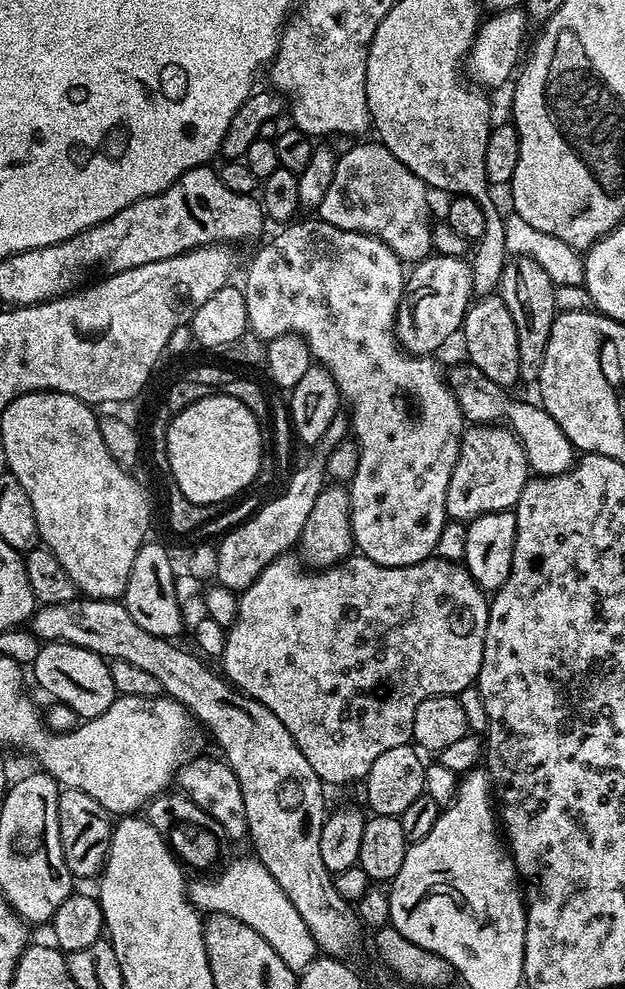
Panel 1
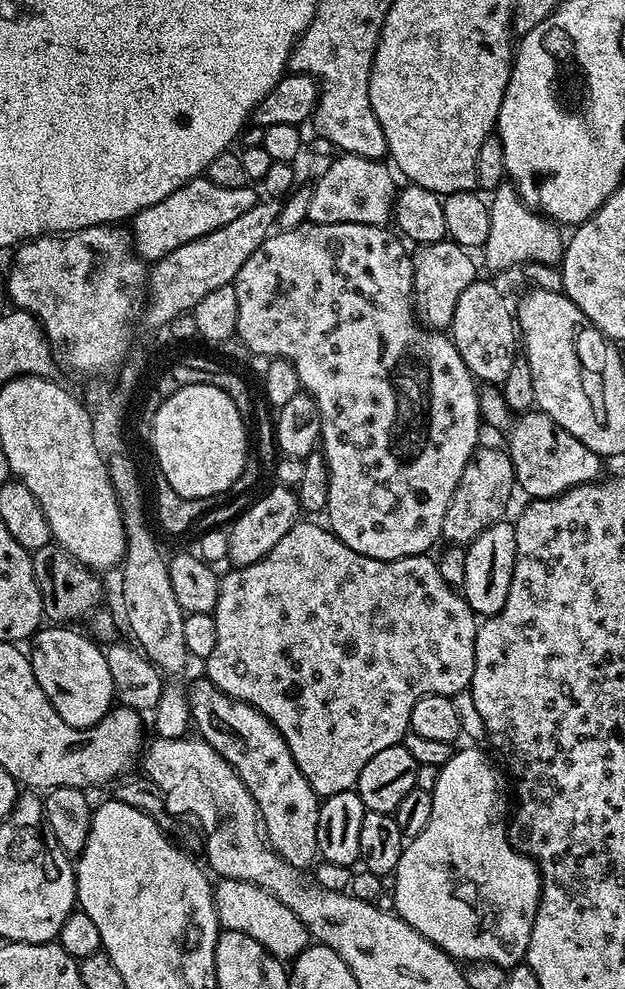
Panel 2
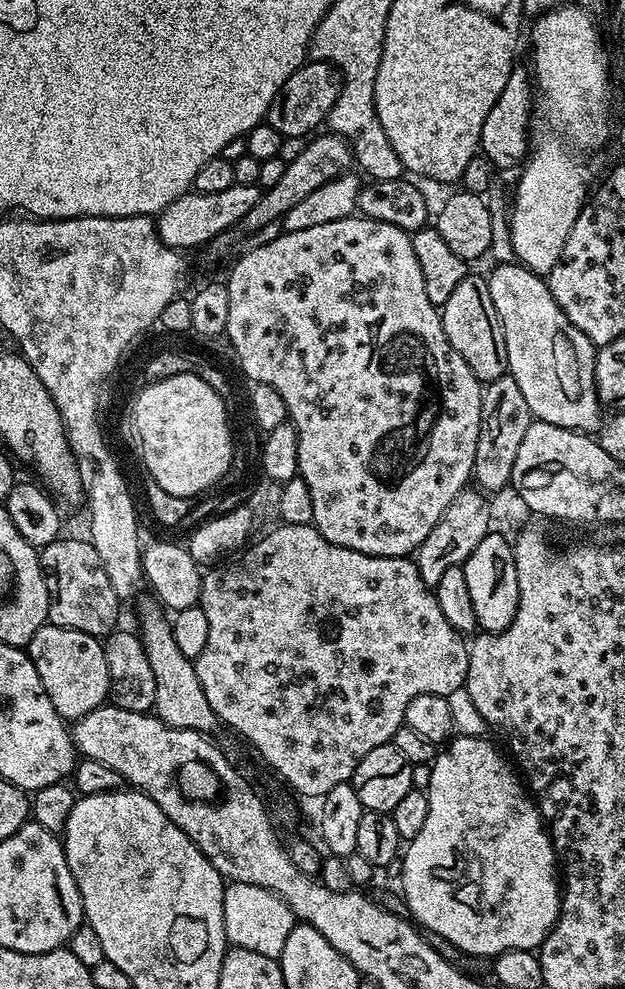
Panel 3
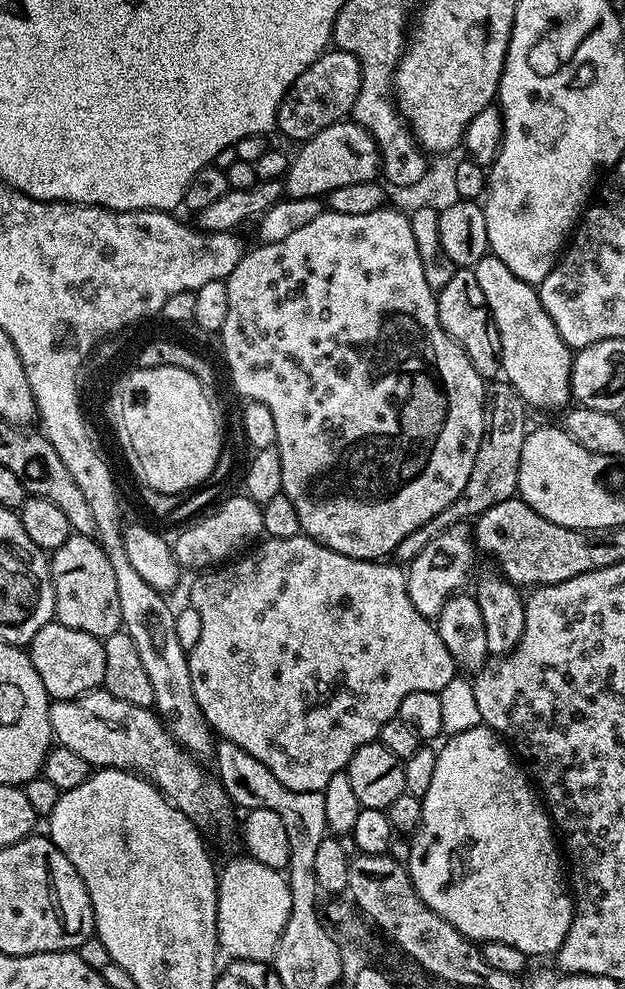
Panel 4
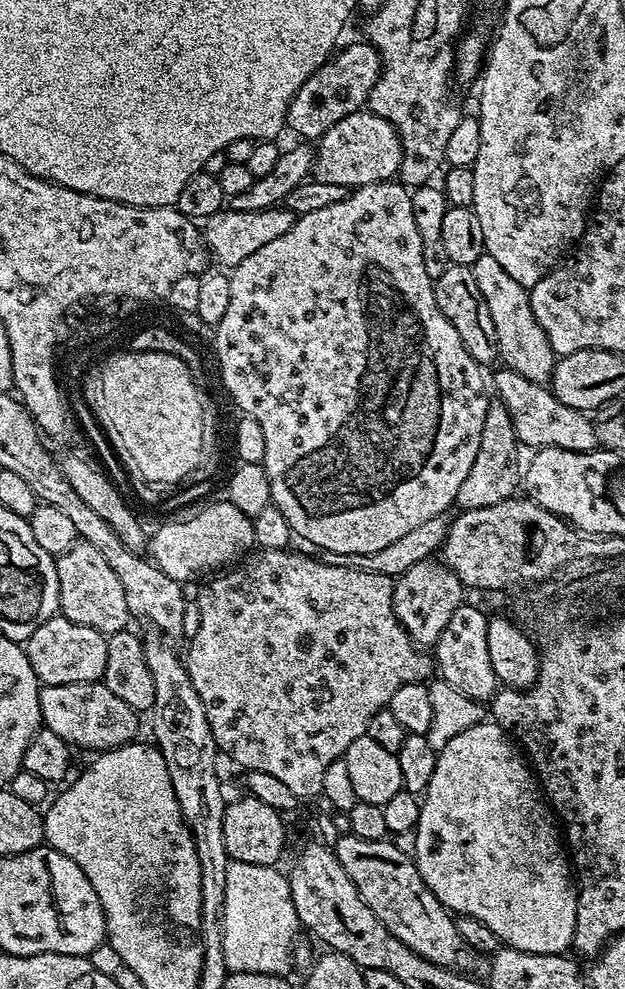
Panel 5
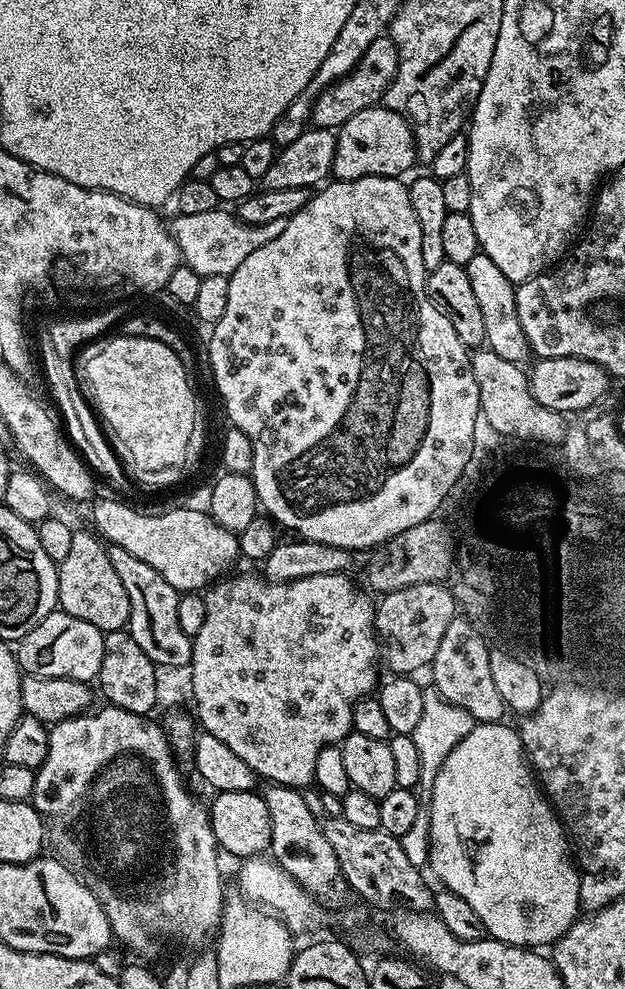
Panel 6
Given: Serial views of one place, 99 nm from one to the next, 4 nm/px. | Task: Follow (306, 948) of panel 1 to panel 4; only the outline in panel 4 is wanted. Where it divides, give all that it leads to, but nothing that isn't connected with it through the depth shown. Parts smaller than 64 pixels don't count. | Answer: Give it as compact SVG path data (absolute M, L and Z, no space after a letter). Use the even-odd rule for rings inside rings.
M251 858L232 860L218 872L218 914L216 915L216 939L219 947L232 960L271 961L276 954L276 947L282 938L286 918L290 918L292 899L287 875L281 869L262 866L262 862Z

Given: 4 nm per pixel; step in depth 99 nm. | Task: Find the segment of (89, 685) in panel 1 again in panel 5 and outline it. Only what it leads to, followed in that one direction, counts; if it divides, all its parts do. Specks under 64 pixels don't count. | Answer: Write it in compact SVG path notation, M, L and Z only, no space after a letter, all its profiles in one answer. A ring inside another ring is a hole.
M55 615L46 622L42 622L34 634L23 645L24 653L28 655L30 666L34 666L34 674L40 679L41 685L53 684L66 686L67 684L95 684L101 679L106 670L106 646L108 637L90 626L82 626L78 622L70 622L62 615Z

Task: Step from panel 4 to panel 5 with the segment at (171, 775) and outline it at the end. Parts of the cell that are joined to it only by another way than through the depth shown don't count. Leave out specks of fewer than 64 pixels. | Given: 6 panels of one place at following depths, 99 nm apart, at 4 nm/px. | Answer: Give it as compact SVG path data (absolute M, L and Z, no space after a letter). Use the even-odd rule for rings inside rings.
M103 682L95 684L46 684L40 690L40 719L43 727L54 730L69 746L107 750L137 739L141 717L126 702L114 698ZM77 744L77 745L76 745Z

